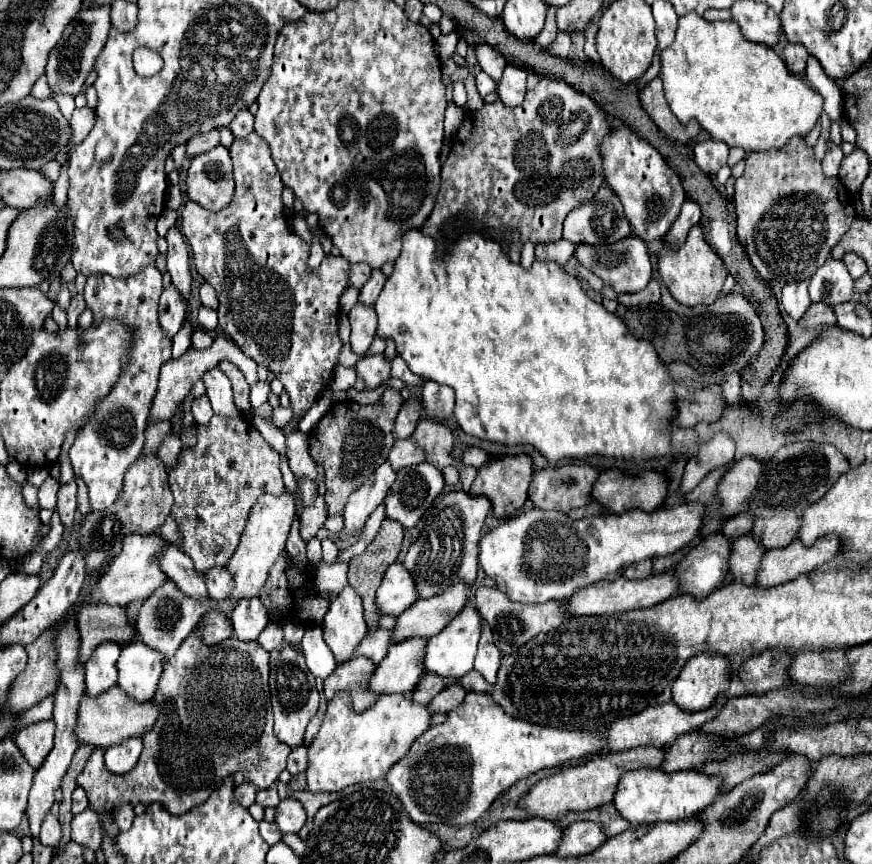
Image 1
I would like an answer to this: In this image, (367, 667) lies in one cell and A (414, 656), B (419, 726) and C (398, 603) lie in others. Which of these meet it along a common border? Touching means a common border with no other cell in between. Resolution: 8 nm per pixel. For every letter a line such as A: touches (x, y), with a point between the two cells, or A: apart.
A: touches (368, 681)
B: touches (351, 703)
C: apart

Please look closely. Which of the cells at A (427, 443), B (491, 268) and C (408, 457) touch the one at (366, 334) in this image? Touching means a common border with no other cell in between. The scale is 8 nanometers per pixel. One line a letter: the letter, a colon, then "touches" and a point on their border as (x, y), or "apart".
A: apart
B: touches (377, 319)
C: apart

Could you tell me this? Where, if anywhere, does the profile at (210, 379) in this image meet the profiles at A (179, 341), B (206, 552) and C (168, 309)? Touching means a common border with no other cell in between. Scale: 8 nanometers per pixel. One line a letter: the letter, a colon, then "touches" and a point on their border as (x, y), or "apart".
A: apart
B: touches (225, 414)
C: apart

